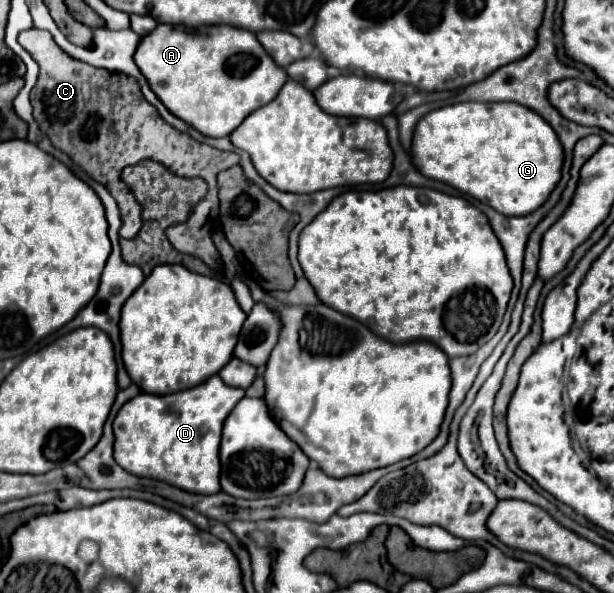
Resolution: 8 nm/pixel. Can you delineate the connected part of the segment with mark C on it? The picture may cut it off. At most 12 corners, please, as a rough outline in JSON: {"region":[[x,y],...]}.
{"region":[[17,41],[41,69],[33,117],[113,195],[123,239],[141,209],[121,171],[141,159],[205,179],[239,155],[169,127],[133,77]]}

